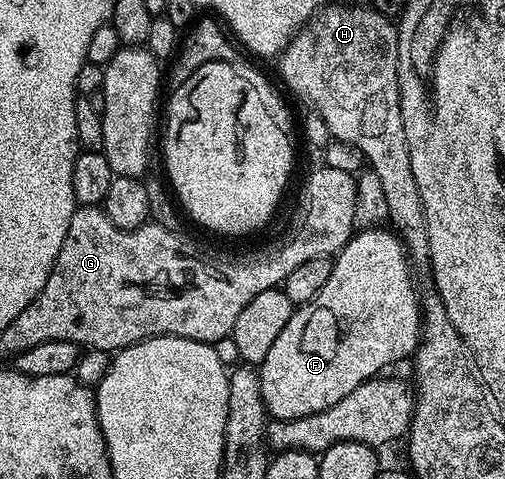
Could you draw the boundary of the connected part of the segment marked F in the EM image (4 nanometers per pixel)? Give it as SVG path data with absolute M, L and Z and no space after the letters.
M386 227L355 232L343 249L333 258L332 275L324 283L320 295L309 305L295 308L288 327L280 331L272 351L262 361L262 398L267 414L279 421L300 419L316 411L340 403L344 395L356 391L362 381L371 381L393 361L413 358L422 339L422 307L420 294L412 276L410 258L398 234Z

